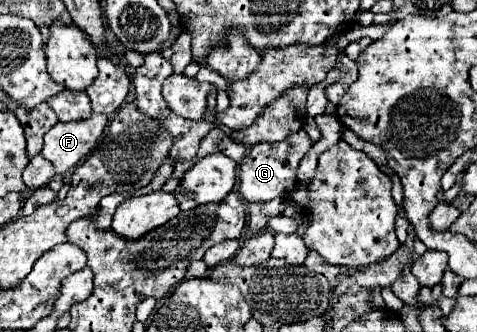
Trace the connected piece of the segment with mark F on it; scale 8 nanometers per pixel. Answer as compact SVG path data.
M93 114L79 122L57 122L45 134L45 144L39 154L53 164L57 174L65 174L95 148L107 122L109 118L105 114Z

